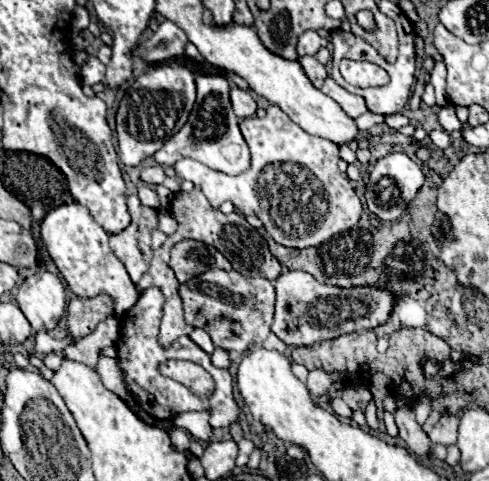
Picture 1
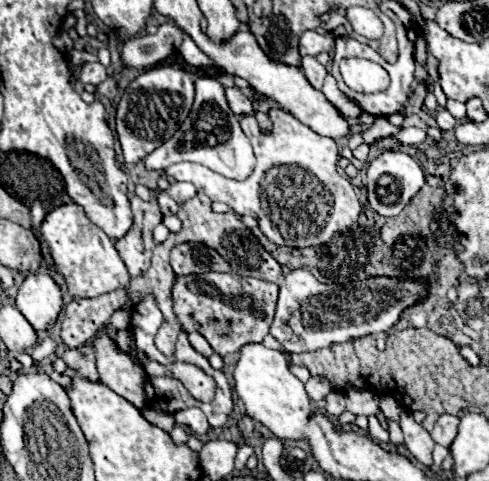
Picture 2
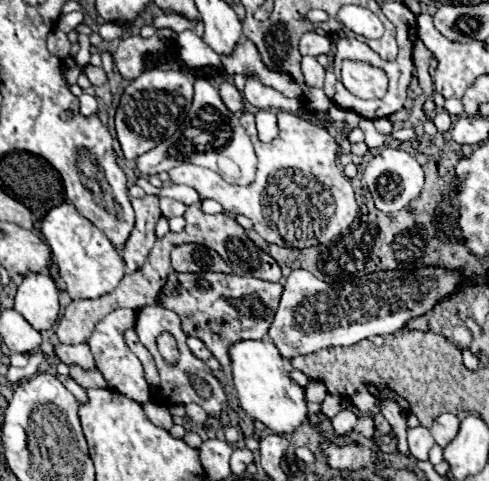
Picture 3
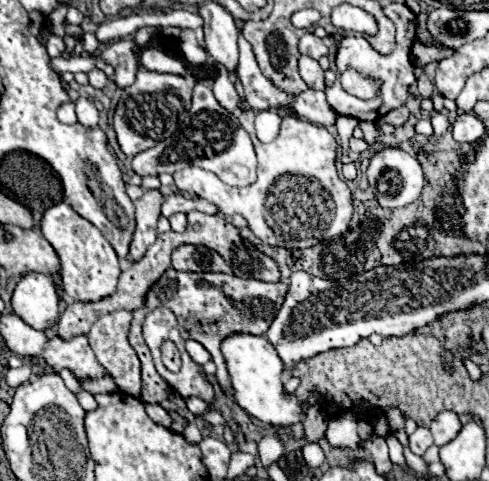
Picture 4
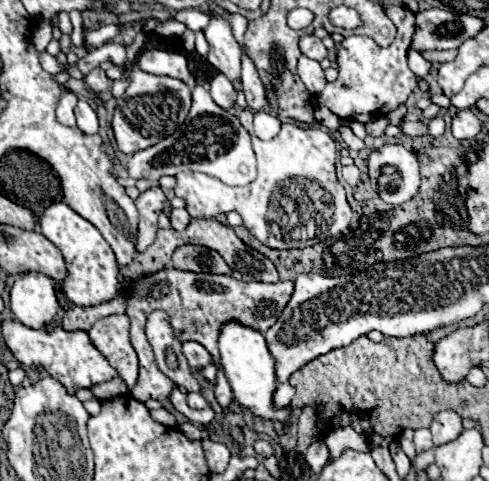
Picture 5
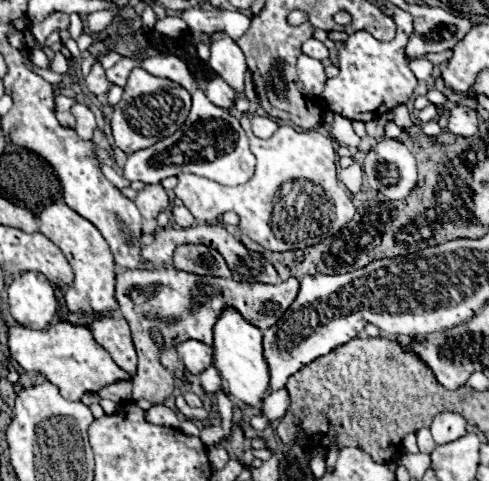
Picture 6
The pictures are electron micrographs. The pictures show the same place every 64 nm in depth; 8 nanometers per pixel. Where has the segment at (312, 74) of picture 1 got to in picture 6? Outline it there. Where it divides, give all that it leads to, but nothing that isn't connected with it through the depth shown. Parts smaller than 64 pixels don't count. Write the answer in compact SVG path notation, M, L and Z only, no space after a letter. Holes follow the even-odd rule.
M302 54L298 58L298 78L304 86L304 90L308 94L314 94L314 96L320 96L322 90L324 90L324 84L326 84L326 72L324 72L324 66L320 60L314 60L306 54Z

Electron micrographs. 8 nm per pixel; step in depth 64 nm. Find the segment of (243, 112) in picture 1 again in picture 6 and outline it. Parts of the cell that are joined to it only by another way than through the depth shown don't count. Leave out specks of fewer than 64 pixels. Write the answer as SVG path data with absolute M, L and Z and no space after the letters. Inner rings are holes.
M220 76L212 78L204 92L206 92L206 96L208 96L208 100L212 104L216 104L216 106L220 106L224 110L228 110L234 104L234 98L236 98L232 88L228 88L228 84L224 84L224 80L220 80Z

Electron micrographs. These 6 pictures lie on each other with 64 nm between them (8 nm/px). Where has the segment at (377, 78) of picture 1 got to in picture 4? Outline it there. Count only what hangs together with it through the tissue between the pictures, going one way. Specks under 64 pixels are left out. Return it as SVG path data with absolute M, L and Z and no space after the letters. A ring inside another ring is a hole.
M348 68L341 75L342 88L354 96L360 96L360 98L368 98L368 96L376 96L376 90L378 90L378 84L372 82L372 80L364 80L358 72L352 68Z

